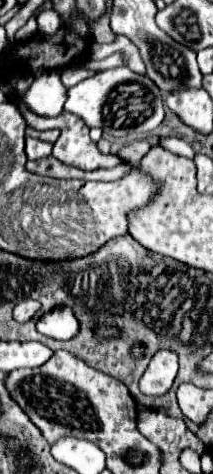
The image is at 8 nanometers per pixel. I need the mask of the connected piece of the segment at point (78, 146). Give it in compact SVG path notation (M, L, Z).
M19 108L27 126L35 130L49 130L59 128L61 136L53 146L53 154L57 160L61 160L67 166L75 166L81 170L97 170L97 168L113 168L119 164L119 158L115 154L101 154L97 150L97 144L89 138L89 126L85 122L71 114L63 112L57 118L39 118L31 114L27 108Z

